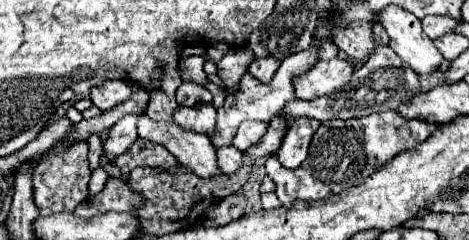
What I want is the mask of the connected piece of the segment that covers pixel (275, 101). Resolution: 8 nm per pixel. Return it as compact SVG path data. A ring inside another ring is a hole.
M312 43L306 51L300 51L300 53L294 53L290 57L286 57L280 65L280 69L276 71L274 79L270 85L262 85L258 83L254 77L250 77L248 73L242 77L240 81L240 91L238 93L232 93L228 91L226 93L226 99L224 99L224 105L218 109L218 117L216 117L216 129L212 131L210 141L212 145L216 147L224 147L224 145L230 145L234 135L236 135L236 129L238 125L244 121L244 119L256 119L256 121L264 121L268 123L272 117L276 117L280 113L280 109L292 101L296 95L294 95L294 85L292 85L292 79L296 75L302 75L306 73L308 69L312 69L312 65L318 61L318 43Z

